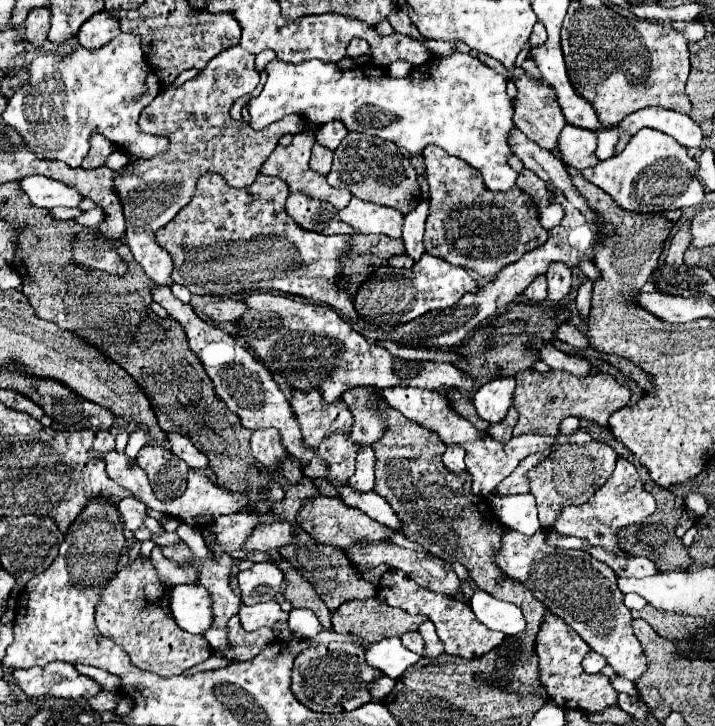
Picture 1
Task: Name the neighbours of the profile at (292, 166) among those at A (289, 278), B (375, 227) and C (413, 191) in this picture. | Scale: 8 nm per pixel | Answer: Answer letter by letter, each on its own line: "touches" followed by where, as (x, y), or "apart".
A: touches (277, 177)
B: touches (347, 204)
C: touches (338, 187)

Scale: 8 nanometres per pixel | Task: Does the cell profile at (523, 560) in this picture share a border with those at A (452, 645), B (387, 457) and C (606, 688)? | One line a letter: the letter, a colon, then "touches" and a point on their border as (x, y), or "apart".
A: apart
B: touches (510, 577)
C: touches (570, 626)

